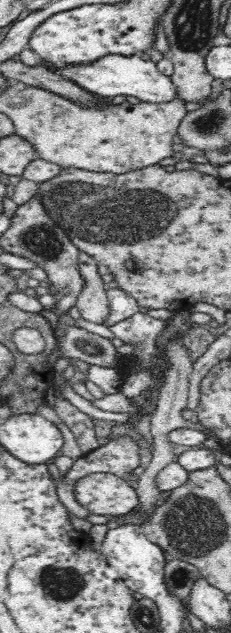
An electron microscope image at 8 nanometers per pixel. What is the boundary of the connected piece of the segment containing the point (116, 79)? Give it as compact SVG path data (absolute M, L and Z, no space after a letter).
M106 55L102 59L96 59L96 62L87 64L74 64L64 67L64 69L54 69L52 72L61 73L64 78L72 80L80 89L90 92L94 96L102 98L121 96L132 96L140 99L141 102L164 103L178 98L176 86L167 77L157 71L157 63L144 61L141 55Z

